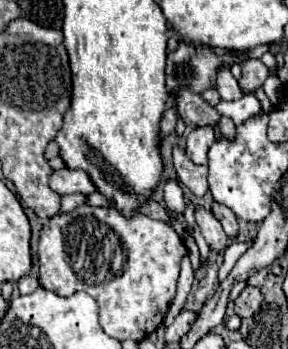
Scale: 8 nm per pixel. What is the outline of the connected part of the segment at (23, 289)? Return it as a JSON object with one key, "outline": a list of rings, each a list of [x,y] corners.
{"outline":[[[23,277],[23,279],[17,283],[19,295],[29,295],[29,293],[33,293],[37,287],[39,287],[39,281],[37,281],[35,277]]]}

